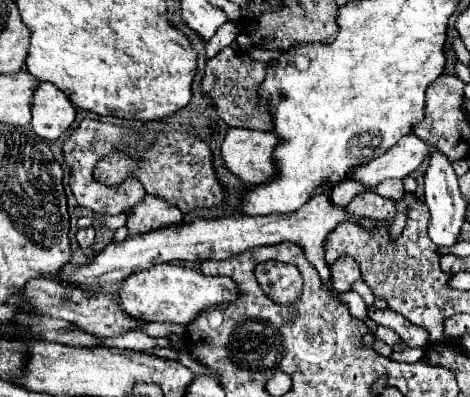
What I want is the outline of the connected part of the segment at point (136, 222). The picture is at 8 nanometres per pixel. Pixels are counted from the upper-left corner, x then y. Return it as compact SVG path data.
M145 195L143 201L133 207L127 227L129 227L129 235L135 235L135 233L147 233L163 225L181 223L181 221L183 221L183 213L177 207L169 205L159 197Z

